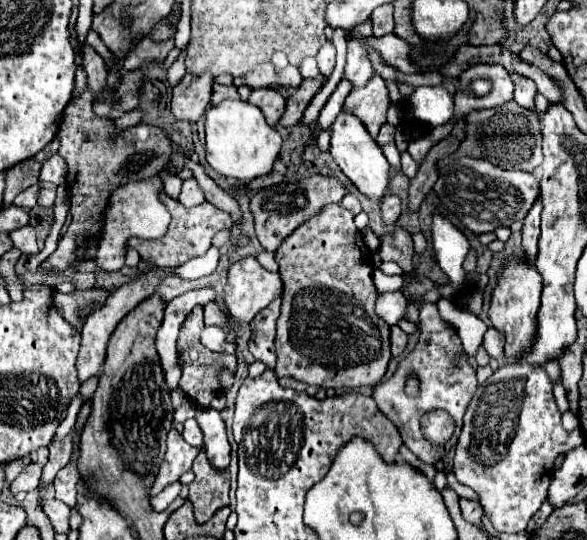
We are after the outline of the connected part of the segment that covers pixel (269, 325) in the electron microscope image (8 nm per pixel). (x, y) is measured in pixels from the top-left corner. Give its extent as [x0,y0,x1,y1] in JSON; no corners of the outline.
[250,297,282,369]

